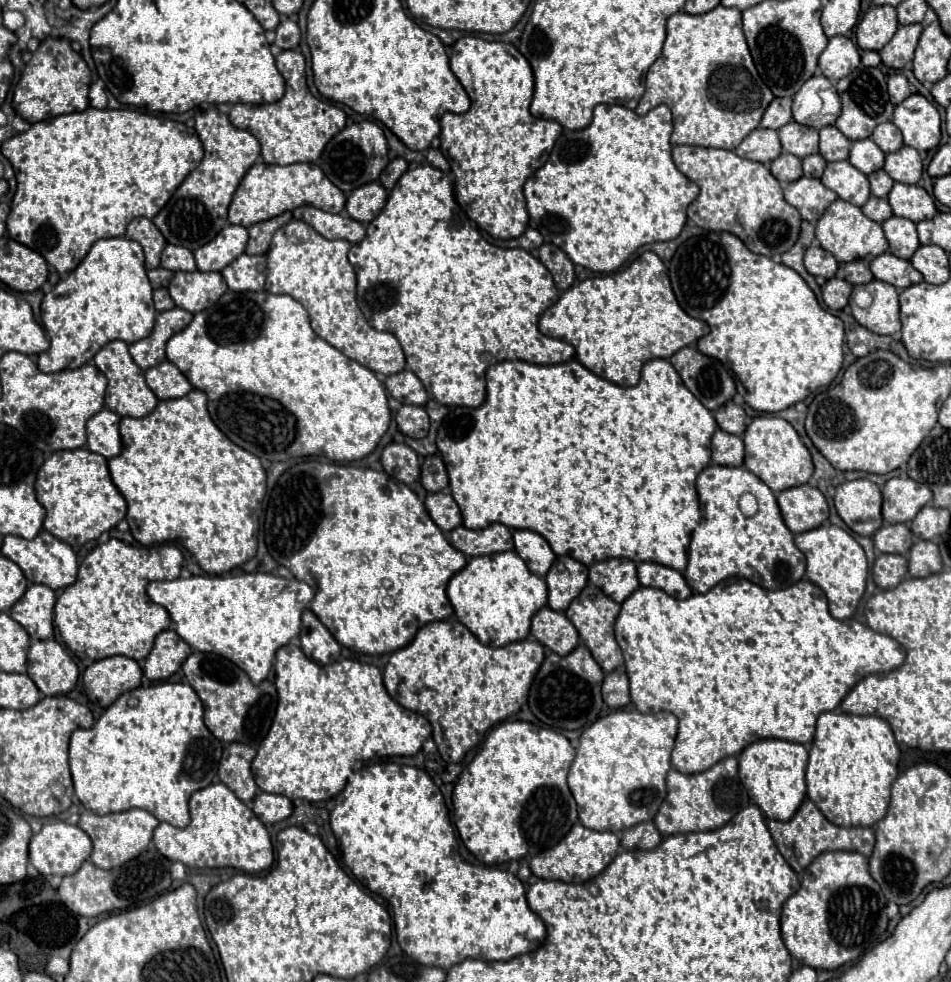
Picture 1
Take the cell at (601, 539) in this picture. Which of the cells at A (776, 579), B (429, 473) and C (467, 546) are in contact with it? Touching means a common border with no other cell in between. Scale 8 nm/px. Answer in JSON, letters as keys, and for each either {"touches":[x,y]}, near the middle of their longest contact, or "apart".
{"A":{"touches":[700,515]},"B":{"touches":[446,469]},"C":{"touches":[487,526]}}

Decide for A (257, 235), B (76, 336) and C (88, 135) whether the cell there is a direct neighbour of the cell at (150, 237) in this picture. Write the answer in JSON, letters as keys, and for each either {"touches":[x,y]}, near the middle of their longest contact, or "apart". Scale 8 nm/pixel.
{"A":"apart","B":{"touches":[142,250]},"C":{"touches":[135,218]}}

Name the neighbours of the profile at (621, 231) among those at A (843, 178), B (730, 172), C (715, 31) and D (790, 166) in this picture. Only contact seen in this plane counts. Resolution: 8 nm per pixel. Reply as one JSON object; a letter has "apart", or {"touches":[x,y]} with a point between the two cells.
{"A":"apart","B":{"touches":[688,178]},"C":{"touches":[651,108]},"D":"apart"}

